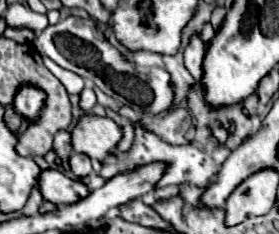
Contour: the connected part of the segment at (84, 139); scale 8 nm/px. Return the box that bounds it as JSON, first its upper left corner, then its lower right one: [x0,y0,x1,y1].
[70,114,122,162]

